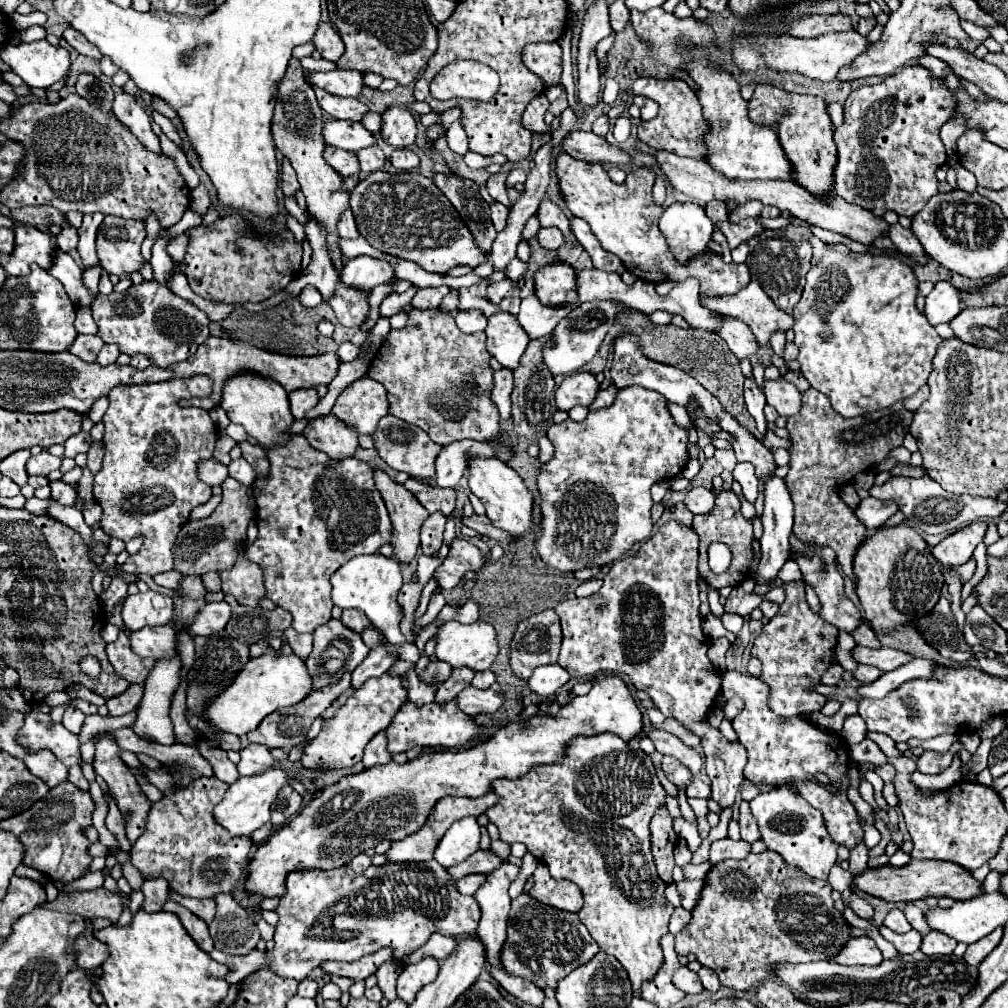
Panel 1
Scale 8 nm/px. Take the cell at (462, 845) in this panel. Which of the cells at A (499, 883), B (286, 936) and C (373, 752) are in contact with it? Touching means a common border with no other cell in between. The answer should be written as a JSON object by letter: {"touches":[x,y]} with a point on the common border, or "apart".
{"A":"apart","B":{"touches":[440,863]},"C":"apart"}

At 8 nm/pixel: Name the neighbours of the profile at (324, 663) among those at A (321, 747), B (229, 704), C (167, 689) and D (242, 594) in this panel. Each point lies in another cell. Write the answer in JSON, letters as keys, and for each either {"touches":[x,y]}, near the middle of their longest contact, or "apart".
{"A":"apart","B":{"touches":[309,673]},"C":"apart","D":"apart"}

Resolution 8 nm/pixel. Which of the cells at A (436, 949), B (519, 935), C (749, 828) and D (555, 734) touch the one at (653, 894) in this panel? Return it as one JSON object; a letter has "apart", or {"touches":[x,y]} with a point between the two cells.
{"A":"apart","B":{"touches":[588,931]},"C":"apart","D":{"touches":[563,756]}}

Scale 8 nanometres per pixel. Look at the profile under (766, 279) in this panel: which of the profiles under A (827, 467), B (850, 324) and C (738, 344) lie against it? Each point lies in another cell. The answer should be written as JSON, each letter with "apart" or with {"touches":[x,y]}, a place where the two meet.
{"A":"apart","B":{"touches":[805,274]},"C":"apart"}

